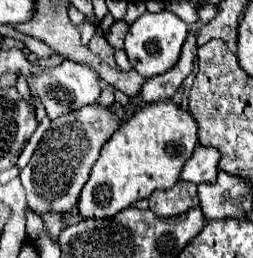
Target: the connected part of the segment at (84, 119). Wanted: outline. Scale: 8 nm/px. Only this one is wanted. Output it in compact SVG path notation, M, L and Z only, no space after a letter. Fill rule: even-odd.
M89 104L55 118L51 122L51 128L37 144L37 150L33 152L29 164L19 172L21 184L27 192L27 206L39 216L47 212L69 214L79 200L81 188L89 180L99 150L113 136L121 122L123 120L111 110L111 106L101 104Z

